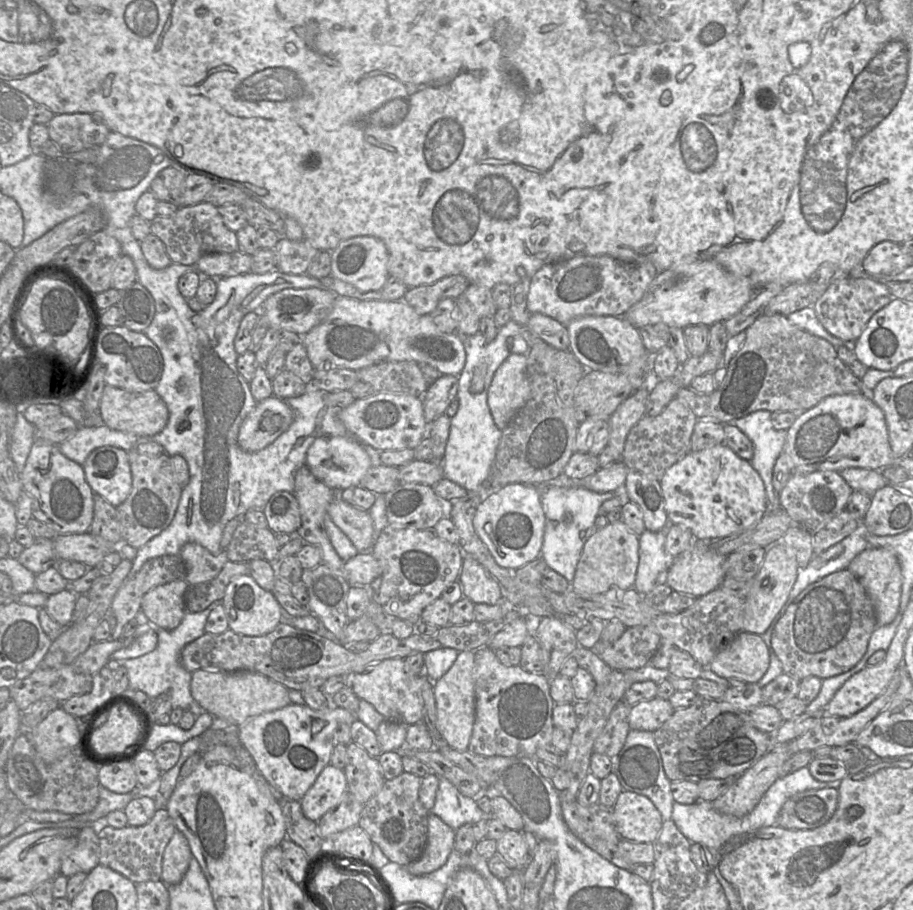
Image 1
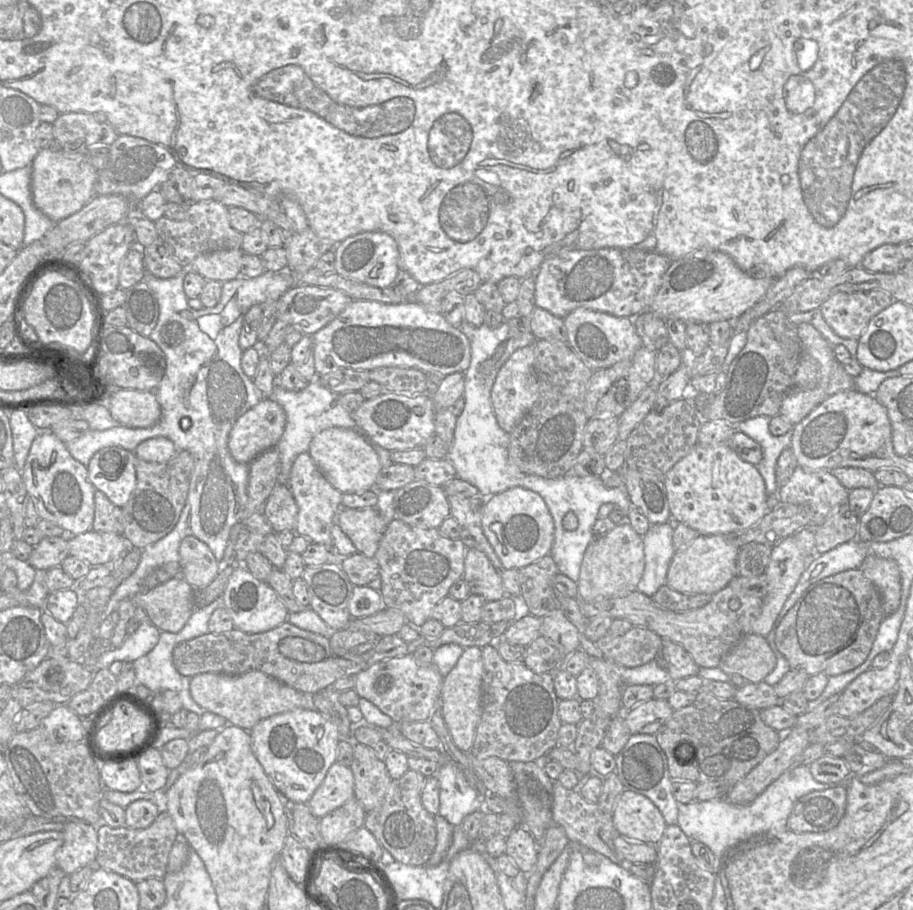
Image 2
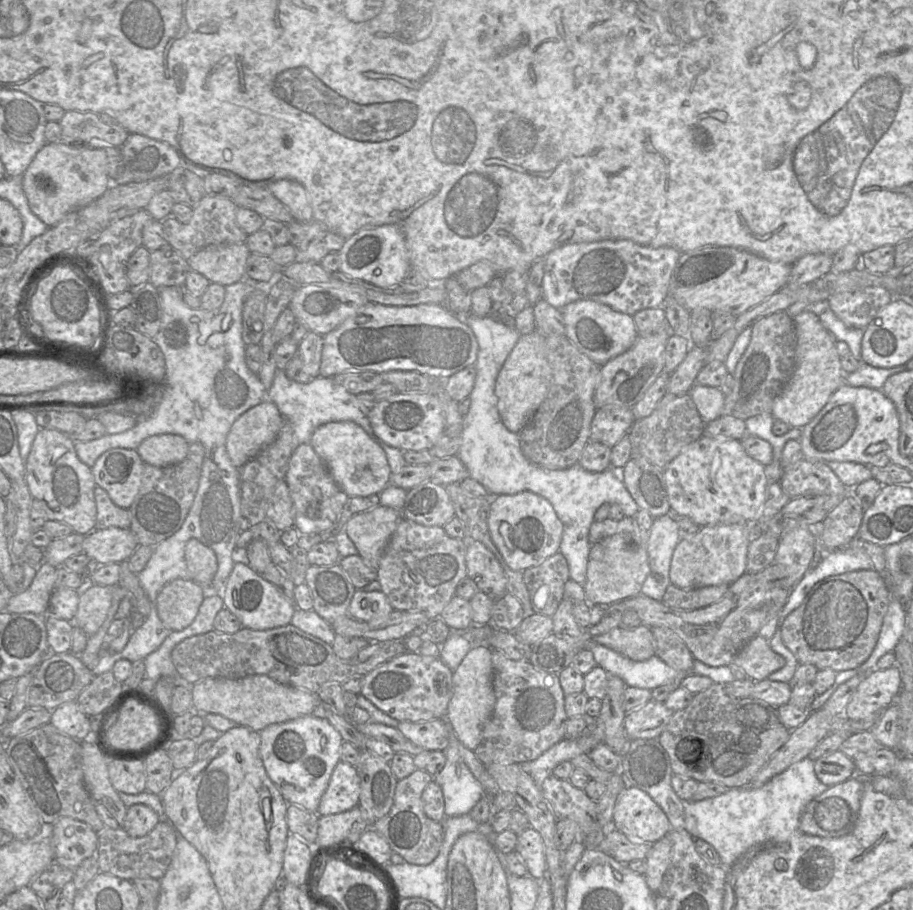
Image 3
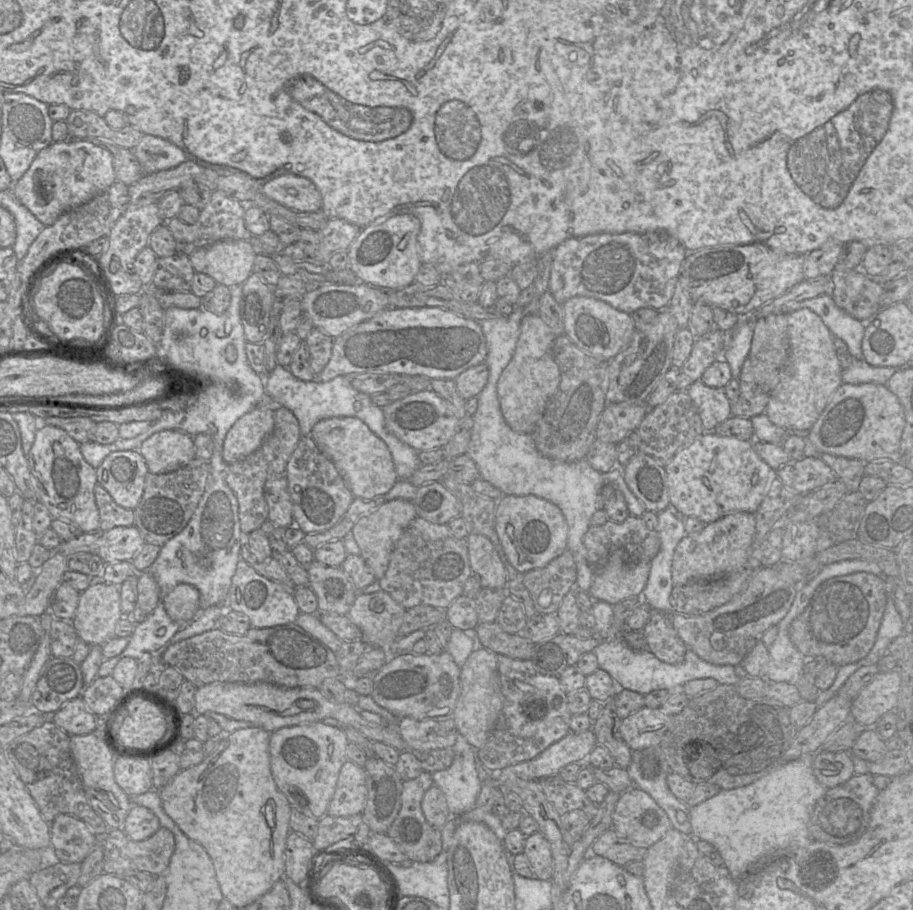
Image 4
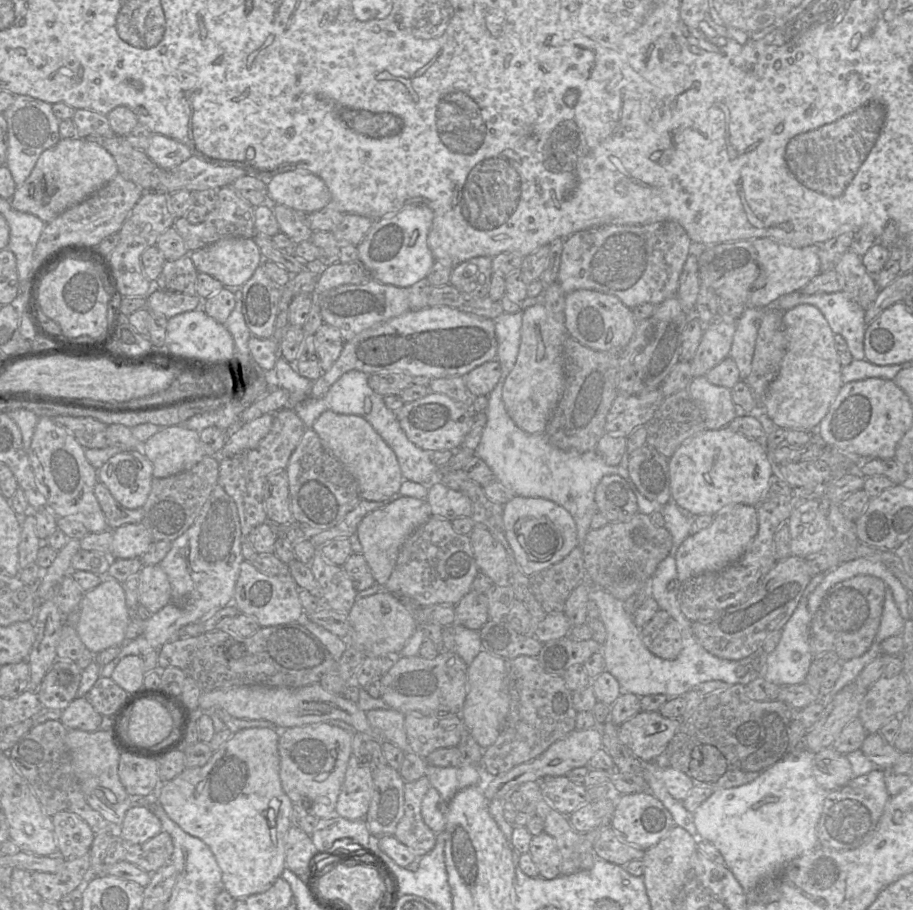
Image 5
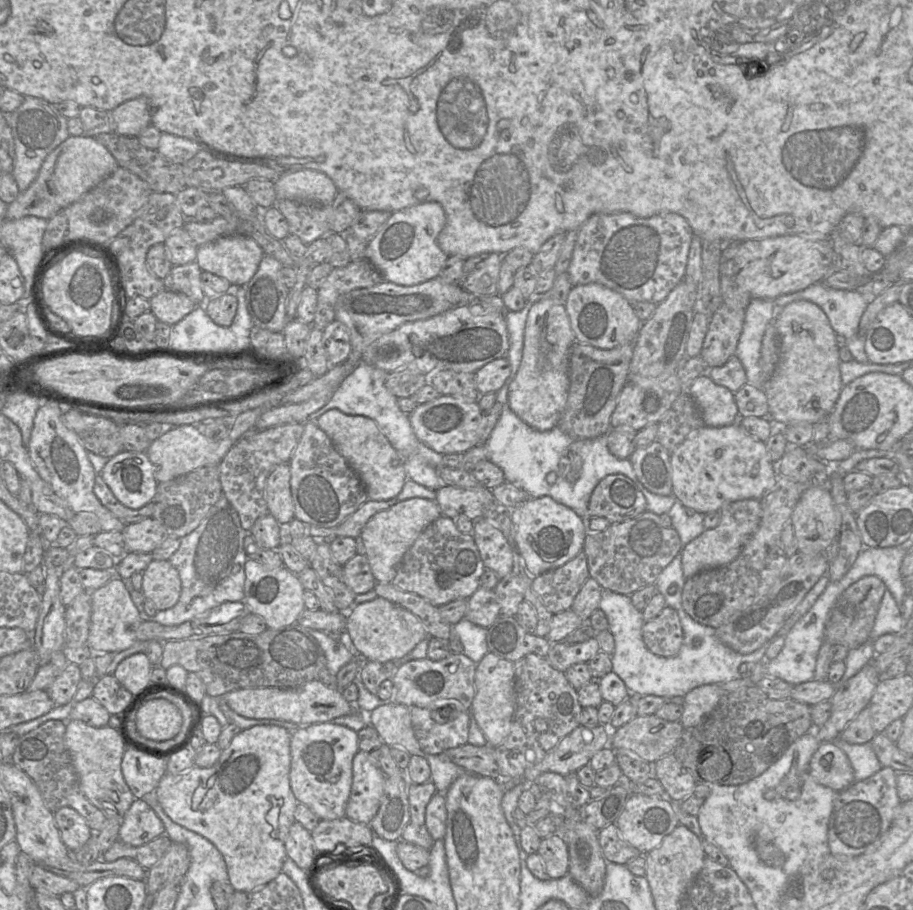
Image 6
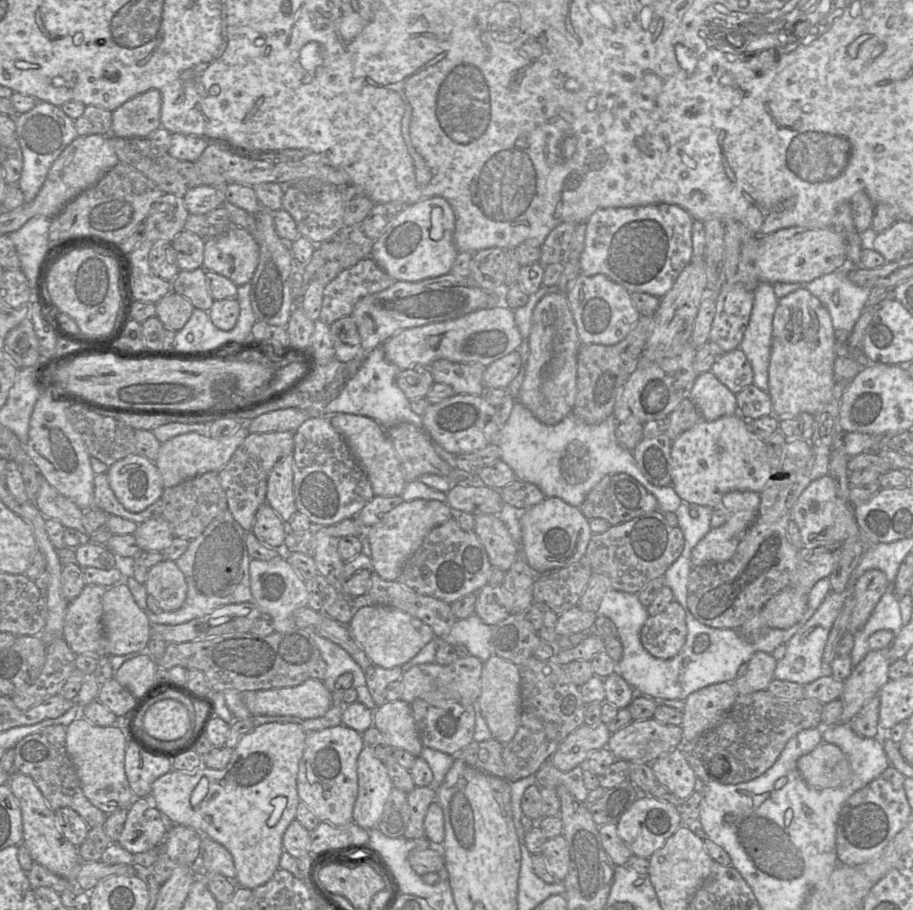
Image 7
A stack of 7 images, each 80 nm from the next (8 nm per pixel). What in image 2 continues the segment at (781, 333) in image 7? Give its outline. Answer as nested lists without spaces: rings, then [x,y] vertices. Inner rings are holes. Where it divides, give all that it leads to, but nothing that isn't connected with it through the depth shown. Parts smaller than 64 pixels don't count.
[[[809,323],[797,325],[801,341],[801,355],[798,369],[794,377],[794,390],[782,401],[779,415],[783,416],[793,426],[801,422],[814,408],[821,404],[827,396],[833,362],[836,360],[834,349],[823,336]]]

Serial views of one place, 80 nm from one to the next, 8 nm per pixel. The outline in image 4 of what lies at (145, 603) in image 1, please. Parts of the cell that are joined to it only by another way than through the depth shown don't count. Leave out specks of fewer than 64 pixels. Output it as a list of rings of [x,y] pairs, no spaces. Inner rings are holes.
[[[181,583],[163,598],[163,605],[173,621],[190,623],[200,608],[200,593],[196,587]]]

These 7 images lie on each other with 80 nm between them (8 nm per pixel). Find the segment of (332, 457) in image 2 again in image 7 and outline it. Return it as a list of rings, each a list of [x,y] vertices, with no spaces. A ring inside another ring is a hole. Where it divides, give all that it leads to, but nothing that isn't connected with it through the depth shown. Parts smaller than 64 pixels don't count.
[[[338,412],[329,419],[332,426],[343,436],[354,458],[366,473],[375,496],[401,496],[408,482],[386,430],[374,419],[362,415]]]

